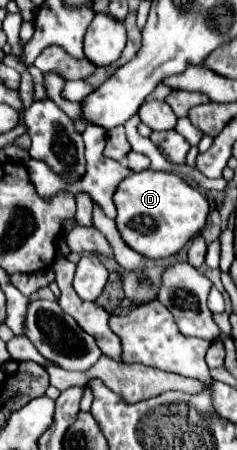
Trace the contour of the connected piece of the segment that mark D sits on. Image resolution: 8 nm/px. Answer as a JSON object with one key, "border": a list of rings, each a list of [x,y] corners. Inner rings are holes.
{"border":[[[142,170],[124,178],[114,194],[114,202],[118,206],[116,226],[124,242],[148,260],[166,258],[182,250],[204,228],[210,210],[206,196],[198,188],[176,174],[156,170]]]}

